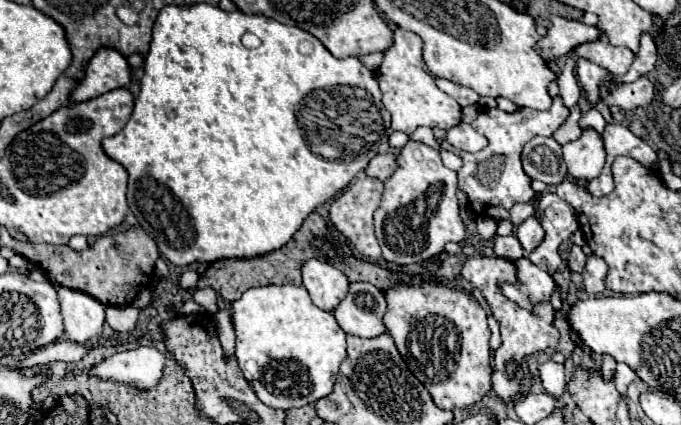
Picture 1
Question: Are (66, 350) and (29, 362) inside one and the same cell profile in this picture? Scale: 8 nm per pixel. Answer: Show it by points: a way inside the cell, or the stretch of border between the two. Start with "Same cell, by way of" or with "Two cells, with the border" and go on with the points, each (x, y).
Same cell, by way of (48, 353)

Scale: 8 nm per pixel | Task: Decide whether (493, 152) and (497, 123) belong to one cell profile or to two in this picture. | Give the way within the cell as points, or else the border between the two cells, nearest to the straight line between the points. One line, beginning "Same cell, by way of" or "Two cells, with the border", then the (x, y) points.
Same cell, by way of (495, 136)

